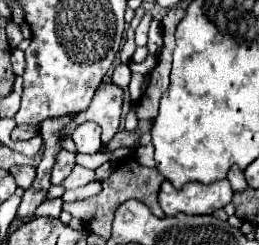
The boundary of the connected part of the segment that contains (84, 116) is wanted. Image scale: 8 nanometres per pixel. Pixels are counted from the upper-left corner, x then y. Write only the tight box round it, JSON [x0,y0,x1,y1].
[64,83,122,143]

